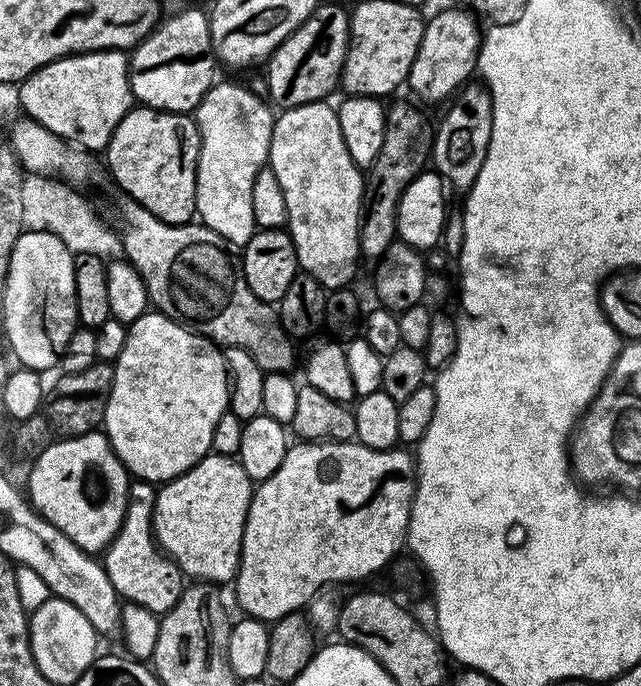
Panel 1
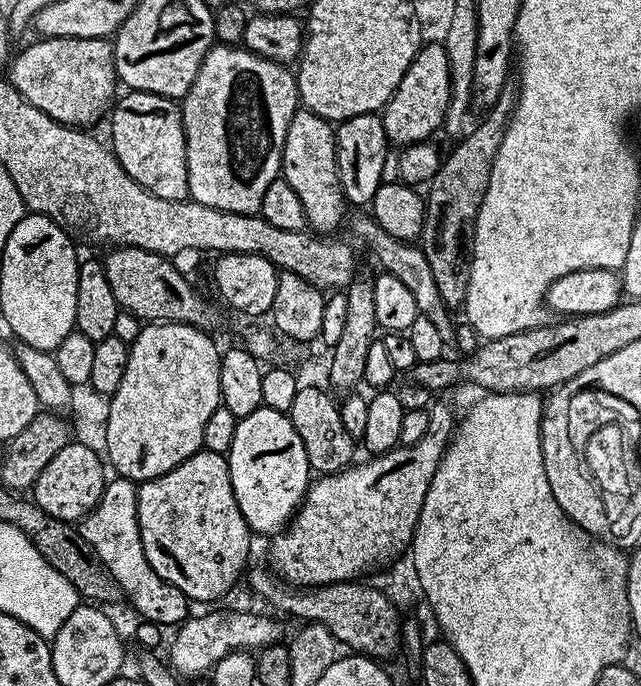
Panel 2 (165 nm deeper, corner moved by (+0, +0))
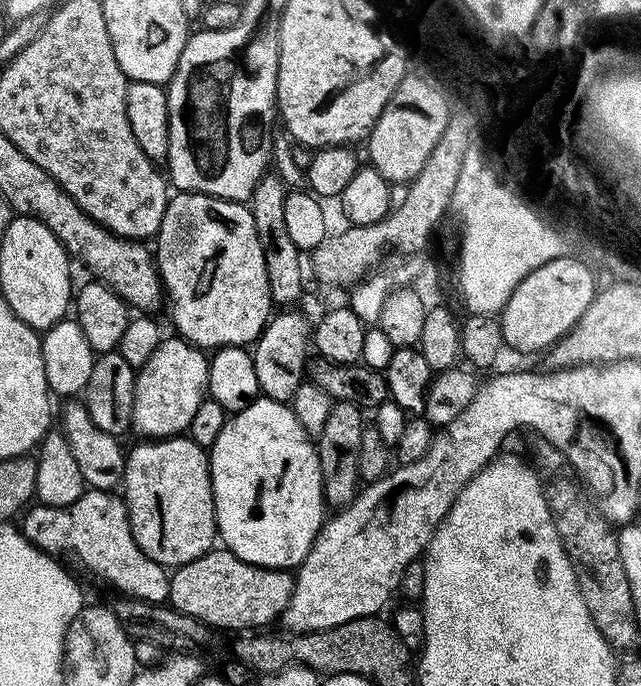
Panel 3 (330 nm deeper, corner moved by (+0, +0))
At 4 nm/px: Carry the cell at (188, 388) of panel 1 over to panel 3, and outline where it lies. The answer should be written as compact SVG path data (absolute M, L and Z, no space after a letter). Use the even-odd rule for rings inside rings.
M161 339L158 350L150 354L150 362L136 373L131 431L149 440L187 433L194 413L208 396L208 361L209 357L187 340Z

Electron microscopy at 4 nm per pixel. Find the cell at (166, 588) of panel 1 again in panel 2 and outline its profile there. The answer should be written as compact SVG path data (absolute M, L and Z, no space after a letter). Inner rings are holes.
M116 476L109 479L104 485L102 498L94 506L92 512L87 512L78 527L82 538L94 550L94 554L114 578L120 588L123 599L132 603L140 620L149 620L161 626L179 626L190 615L190 601L178 586L170 586L158 574L154 574L154 566L146 562L142 550L142 538L138 526L138 484L127 476Z

